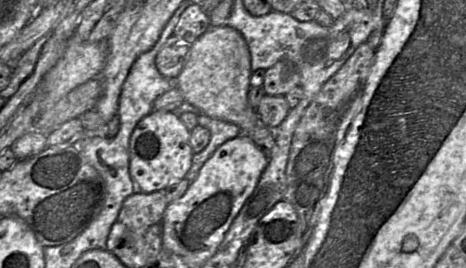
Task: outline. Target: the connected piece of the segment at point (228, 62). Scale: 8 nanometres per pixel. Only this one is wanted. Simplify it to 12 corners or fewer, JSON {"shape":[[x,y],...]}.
{"shape":[[210,26],[175,81],[184,101],[240,130],[265,126],[248,103],[242,34]]}

